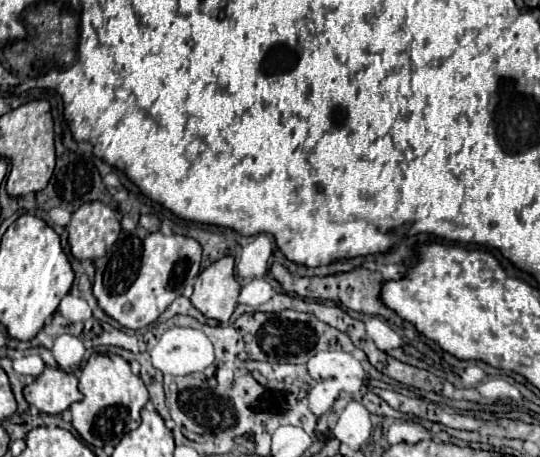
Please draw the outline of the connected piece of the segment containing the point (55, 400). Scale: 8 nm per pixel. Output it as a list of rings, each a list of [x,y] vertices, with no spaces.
[[[45,367],[45,371],[25,387],[25,399],[39,411],[57,415],[69,409],[71,403],[81,401],[83,395],[77,389],[77,377],[61,369]]]

